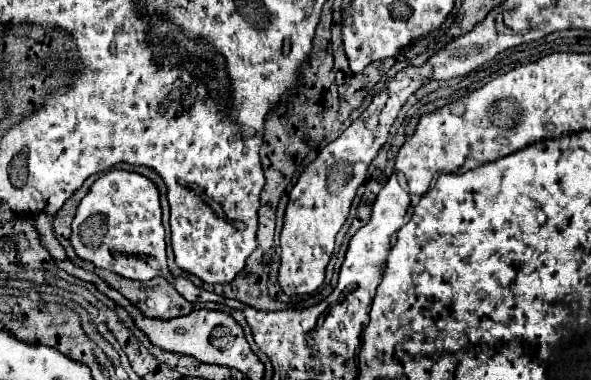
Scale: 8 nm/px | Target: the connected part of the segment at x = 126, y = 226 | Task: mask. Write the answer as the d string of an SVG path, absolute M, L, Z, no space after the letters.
M110 170L102 174L82 198L72 222L70 244L76 254L128 280L152 280L158 266L166 266L166 242L158 188L142 174Z

